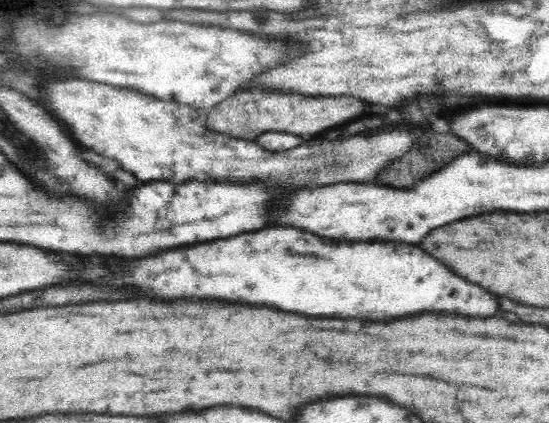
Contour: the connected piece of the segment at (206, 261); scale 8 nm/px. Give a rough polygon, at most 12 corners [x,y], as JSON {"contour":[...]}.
{"contour":[[265,228],[113,284],[307,316],[489,316],[417,246]]}

